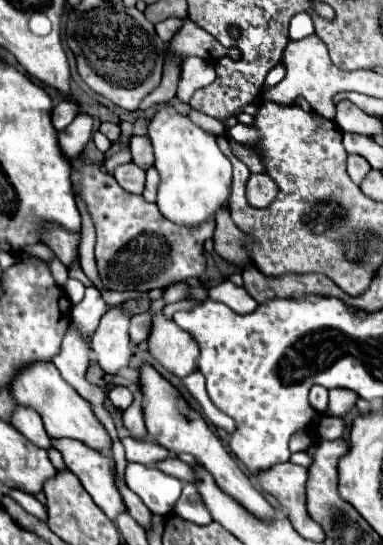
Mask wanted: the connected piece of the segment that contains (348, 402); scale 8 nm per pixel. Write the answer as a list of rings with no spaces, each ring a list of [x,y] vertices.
[[[330,389],[328,391],[328,409],[326,415],[346,415],[358,401],[358,395],[352,393],[350,389]]]

